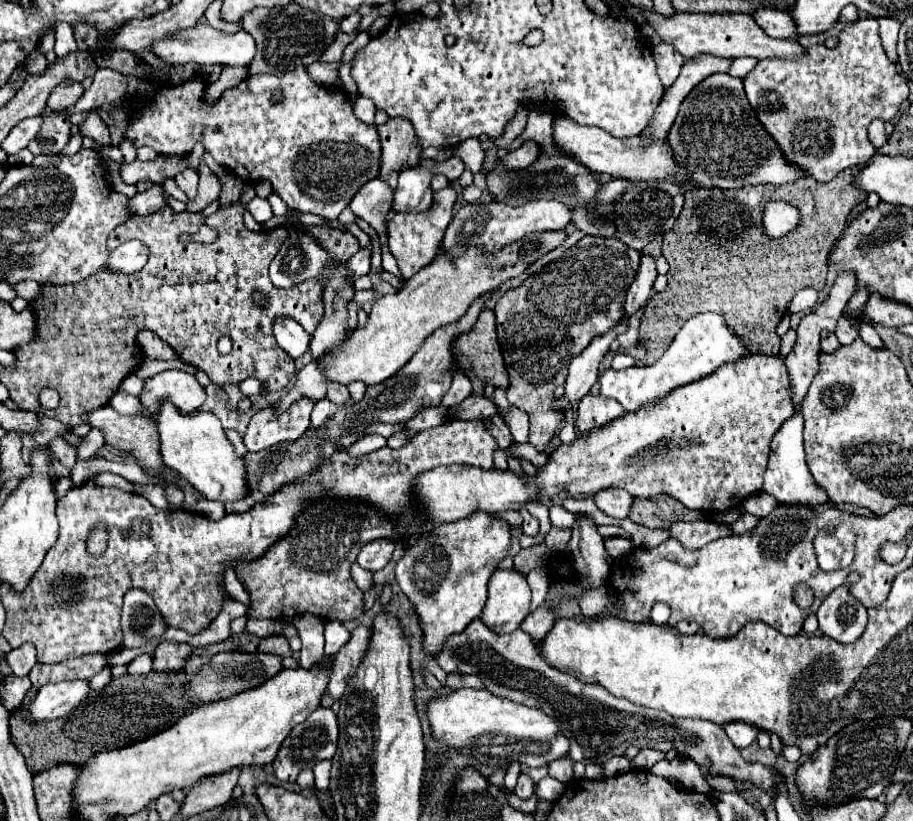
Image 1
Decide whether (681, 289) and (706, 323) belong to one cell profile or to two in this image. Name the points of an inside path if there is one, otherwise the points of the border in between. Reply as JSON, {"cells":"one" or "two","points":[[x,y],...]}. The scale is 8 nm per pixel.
{"cells":"two","points":[[678,332],[685,325],[685,322],[688,322],[692,317],[707,312],[720,314],[725,324],[733,332]]}

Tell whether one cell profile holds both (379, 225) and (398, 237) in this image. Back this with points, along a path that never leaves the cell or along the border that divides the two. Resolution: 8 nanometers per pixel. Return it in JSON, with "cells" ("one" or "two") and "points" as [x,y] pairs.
{"cells":"two","points":[[388,226],[389,250],[395,257],[395,260],[397,260],[401,276],[403,276],[405,281]]}

